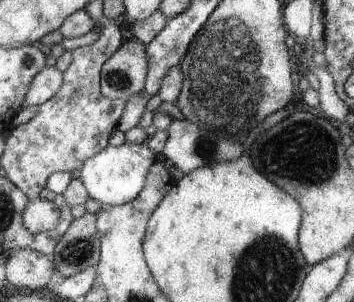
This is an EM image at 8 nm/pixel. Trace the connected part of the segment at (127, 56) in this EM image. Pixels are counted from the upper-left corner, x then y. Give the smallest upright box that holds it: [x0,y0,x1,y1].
[101,41,147,101]

